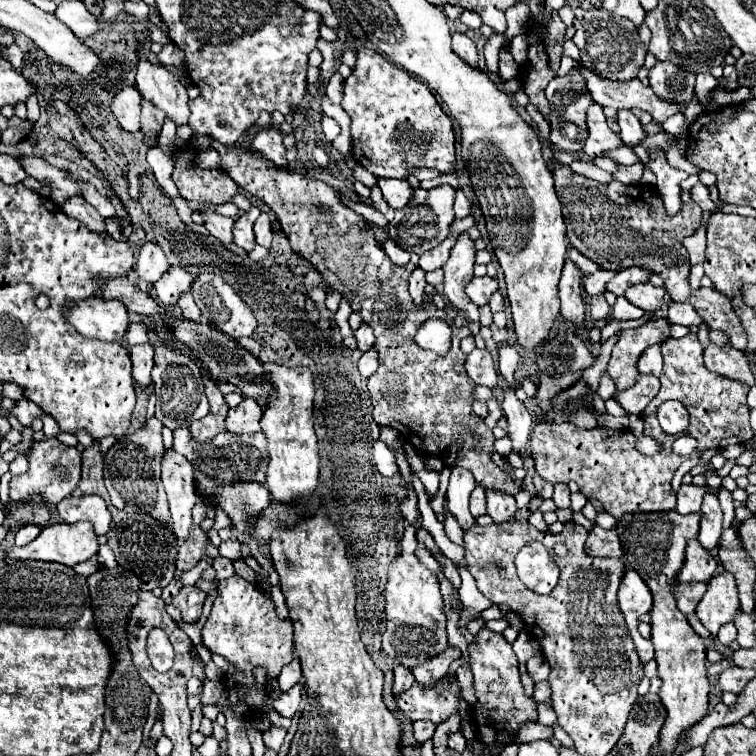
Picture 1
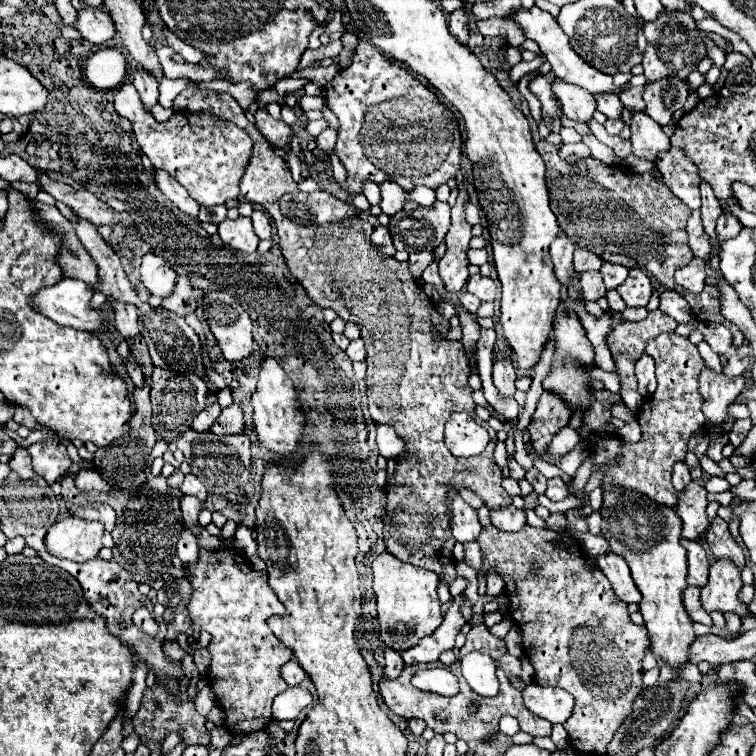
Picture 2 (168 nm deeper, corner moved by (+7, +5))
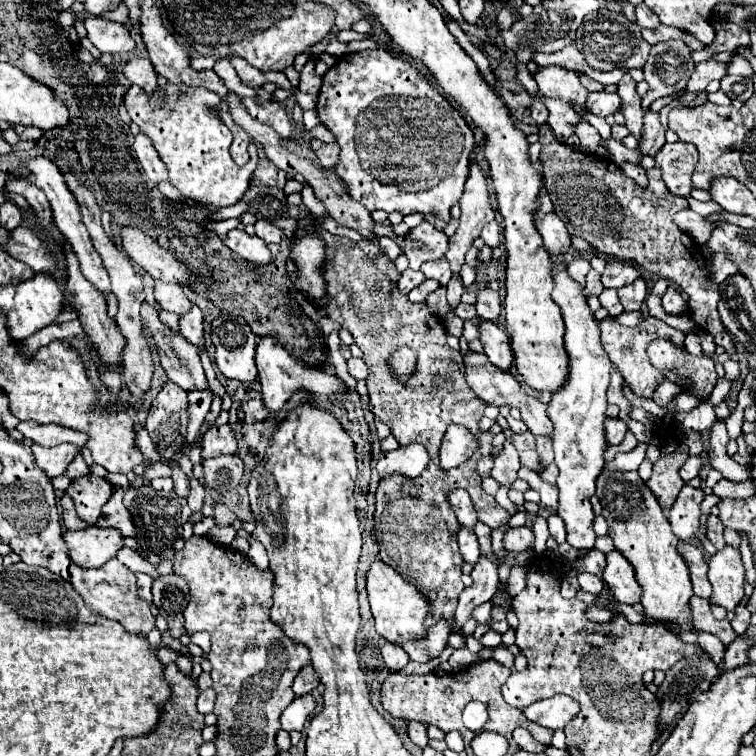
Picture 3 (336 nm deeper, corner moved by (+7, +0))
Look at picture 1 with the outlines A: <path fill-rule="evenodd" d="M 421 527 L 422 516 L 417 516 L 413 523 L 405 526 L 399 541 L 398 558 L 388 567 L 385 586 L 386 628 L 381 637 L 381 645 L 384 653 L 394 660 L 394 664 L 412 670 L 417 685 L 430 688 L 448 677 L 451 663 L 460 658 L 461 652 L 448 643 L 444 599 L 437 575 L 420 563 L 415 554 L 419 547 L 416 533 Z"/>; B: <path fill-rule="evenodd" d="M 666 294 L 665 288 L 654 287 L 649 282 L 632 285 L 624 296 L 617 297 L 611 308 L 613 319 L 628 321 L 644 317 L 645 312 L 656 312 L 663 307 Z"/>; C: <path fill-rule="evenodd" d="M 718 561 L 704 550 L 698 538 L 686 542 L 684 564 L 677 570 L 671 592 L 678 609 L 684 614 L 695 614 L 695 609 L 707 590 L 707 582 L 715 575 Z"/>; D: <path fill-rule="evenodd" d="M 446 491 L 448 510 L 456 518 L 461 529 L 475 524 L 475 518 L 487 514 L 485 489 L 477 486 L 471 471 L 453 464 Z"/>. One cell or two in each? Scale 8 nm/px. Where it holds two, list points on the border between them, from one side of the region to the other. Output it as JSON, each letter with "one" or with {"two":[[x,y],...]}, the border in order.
{"A":{"two":[[449,647],[438,655],[410,669]]},"B":{"two":[[622,296],[634,304],[645,311]]},"C":{"two":[[676,582],[690,580],[706,582]]},"D":{"two":[[476,485],[471,491],[468,500],[468,509],[475,517]]}}

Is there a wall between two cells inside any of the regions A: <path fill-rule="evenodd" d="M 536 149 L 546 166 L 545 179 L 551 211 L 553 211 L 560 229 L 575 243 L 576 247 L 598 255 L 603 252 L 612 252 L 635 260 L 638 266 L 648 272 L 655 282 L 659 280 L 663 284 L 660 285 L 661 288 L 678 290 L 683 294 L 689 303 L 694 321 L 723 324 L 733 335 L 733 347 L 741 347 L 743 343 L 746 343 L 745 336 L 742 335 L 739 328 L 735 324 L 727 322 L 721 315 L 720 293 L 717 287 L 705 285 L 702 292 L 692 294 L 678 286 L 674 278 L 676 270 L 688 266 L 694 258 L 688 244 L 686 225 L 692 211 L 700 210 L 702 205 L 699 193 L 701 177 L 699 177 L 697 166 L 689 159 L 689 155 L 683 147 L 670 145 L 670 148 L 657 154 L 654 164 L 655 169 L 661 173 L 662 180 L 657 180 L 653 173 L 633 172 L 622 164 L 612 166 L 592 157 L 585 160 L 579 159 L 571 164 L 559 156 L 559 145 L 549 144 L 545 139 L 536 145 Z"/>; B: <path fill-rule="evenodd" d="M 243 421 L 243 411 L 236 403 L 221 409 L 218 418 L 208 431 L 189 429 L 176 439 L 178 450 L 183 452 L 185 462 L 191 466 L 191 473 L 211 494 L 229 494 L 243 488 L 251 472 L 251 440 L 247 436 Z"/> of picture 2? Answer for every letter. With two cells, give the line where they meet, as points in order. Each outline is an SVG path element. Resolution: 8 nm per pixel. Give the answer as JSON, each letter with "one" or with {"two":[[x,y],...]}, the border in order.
{"A":{"two":[[662,180],[661,182],[691,211]]},"B":{"two":[[207,431],[217,435],[243,433]]}}

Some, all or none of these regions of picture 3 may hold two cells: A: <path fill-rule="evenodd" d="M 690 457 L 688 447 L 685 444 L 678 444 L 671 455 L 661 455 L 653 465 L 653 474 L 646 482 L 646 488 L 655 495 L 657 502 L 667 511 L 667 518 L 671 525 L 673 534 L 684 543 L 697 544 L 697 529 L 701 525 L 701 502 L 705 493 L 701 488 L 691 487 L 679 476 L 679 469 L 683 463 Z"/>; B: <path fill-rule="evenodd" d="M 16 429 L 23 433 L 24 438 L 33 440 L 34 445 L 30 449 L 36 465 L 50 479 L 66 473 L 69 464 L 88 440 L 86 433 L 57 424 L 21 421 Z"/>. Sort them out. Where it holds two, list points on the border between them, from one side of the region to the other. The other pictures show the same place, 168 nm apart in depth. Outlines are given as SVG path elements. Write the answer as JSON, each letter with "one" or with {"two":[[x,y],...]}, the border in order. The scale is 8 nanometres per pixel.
{"A":{"two":[[686,482],[676,497],[667,511]]},"B":{"two":[[34,444],[37,443],[48,447],[68,442],[72,443],[78,450]]}}

